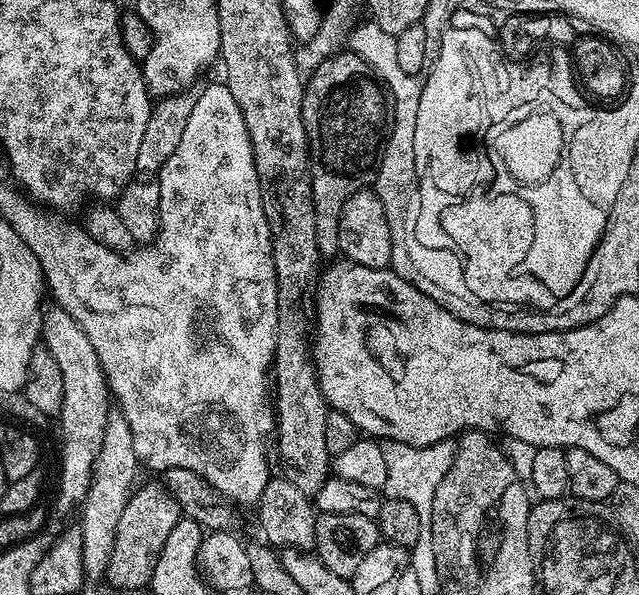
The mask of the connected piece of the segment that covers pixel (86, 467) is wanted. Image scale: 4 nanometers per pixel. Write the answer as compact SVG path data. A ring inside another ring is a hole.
M51 307L43 312L40 341L49 349L52 359L56 359L60 375L64 378L64 407L60 414L62 474L58 477L58 498L54 505L60 512L70 513L81 506L86 500L86 492L90 490L92 471L96 455L100 451L100 443L104 439L104 427L112 407L112 399L96 350L88 340L88 335L84 335L80 323L76 323L76 319L68 315L68 311Z

